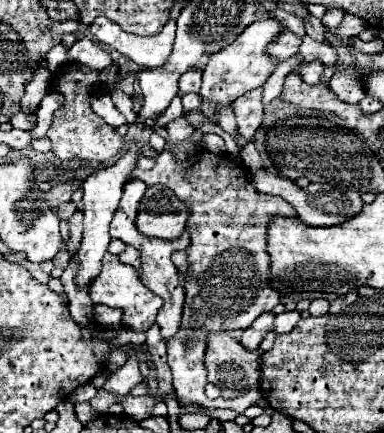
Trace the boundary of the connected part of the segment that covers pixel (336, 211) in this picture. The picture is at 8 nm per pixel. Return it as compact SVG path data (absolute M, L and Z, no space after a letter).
M251 171L249 177L251 185L259 191L259 193L269 193L269 195L277 195L281 199L285 199L295 211L297 211L297 217L307 225L313 225L313 227L329 227L329 225L337 225L337 223L343 223L347 219L351 219L355 213L361 211L363 207L363 201L359 197L357 191L345 191L345 189L337 189L329 183L311 183L309 187L299 187L295 181L291 179L285 179L285 177L279 177L275 173L269 173L269 171Z

